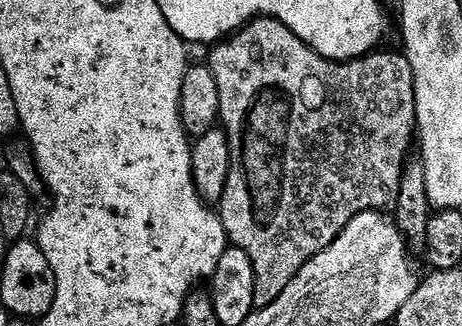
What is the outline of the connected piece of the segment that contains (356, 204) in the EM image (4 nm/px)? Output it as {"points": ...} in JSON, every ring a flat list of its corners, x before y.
{"points":[[266,18,254,19,251,23,244,24,241,31,227,36,227,38,215,44,215,46,209,50,212,52,209,53,208,59,206,59,206,65,210,69,210,73,214,73,214,81,218,81,218,97,220,98,219,126,228,134,228,140,230,141,230,177,226,177,226,193,222,193,222,201,218,204,218,214,228,234,229,244,238,249,242,249,242,253,246,253,246,257,250,257,250,265,254,265,254,305,257,309,273,303,282,293,282,289,286,289,286,285,290,285,290,281,294,281,296,274,318,253,322,253,322,249,326,249,338,238,342,233,342,229,346,229,346,225,355,215,358,213,366,213,367,211,384,213,389,209,395,208,398,189,402,185,402,177,404,176,404,165,410,158,410,152,408,152,408,150,410,150,411,147,413,150,414,140,418,135,416,125,416,94,414,93,414,69,410,65,407,54,401,53,399,50,397,50,398,52,384,50,385,49,377,49,373,51,371,55,366,55,362,59,349,59,347,63,335,63,333,59,322,57,314,49,310,49,310,45,306,45,290,29,286,29,286,25,282,25,276,19]]}

